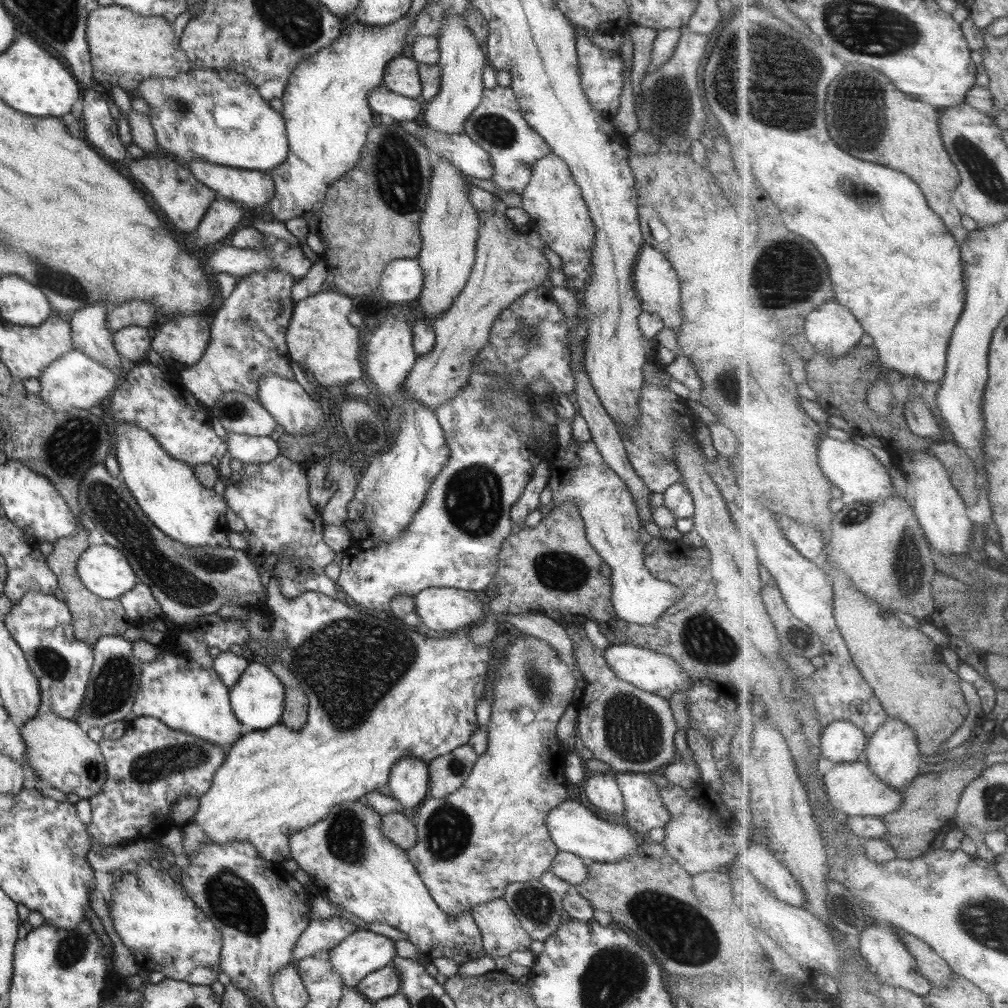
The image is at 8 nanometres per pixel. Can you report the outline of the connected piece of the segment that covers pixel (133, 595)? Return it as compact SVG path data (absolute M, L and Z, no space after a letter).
M138 581L130 592L126 592L119 598L119 601L133 624L147 623L163 618L160 604L154 598L150 587L143 582Z

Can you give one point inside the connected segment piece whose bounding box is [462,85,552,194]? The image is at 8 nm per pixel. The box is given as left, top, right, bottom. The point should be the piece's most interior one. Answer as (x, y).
(497, 125)

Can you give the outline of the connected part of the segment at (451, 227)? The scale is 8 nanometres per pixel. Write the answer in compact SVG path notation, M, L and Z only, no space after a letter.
M440 157L431 173L425 210L419 221L421 250L416 258L423 272L423 289L419 296L422 314L429 322L444 315L468 282L475 264L476 238L481 226L479 211L469 200L470 182L464 172L448 159Z

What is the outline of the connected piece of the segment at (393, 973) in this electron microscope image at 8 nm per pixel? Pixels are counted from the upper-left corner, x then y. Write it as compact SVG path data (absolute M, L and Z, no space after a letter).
M390 963L376 972L370 972L355 987L360 991L360 995L368 997L373 1002L383 1000L384 997L400 993L400 973Z

